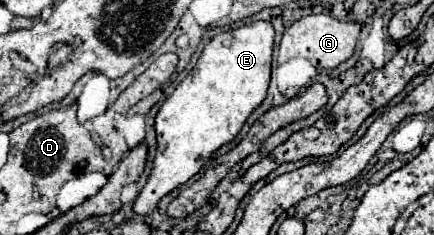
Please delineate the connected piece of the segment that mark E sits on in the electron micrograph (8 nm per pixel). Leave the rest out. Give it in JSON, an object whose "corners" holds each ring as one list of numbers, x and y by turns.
{"corners":[[264,20,216,34,206,44,194,70,178,84,172,96,158,110,154,124,158,152,148,182,134,202,136,214,150,214,162,196,186,184,222,144,232,142,240,134,246,118,266,98,272,46,274,28]]}

